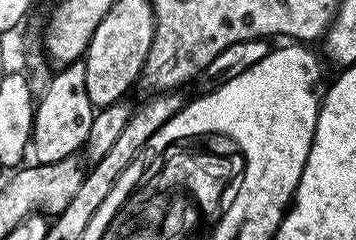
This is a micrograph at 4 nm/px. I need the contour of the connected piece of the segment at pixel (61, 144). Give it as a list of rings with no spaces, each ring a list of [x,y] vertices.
[[[77,61],[61,66],[36,102],[30,155],[36,163],[60,163],[87,144],[96,111],[86,93],[86,69]]]

